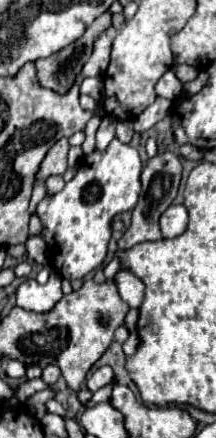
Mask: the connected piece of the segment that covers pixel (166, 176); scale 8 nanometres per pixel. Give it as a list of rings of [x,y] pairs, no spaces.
[[[164,152],[164,154],[158,154],[158,156],[150,158],[150,162],[146,164],[146,168],[142,172],[142,194],[140,194],[140,200],[138,200],[134,212],[132,212],[132,224],[118,242],[120,250],[132,248],[140,242],[162,238],[162,232],[158,228],[158,218],[174,202],[174,198],[178,194],[178,188],[180,188],[180,180],[182,180],[182,164],[180,164],[176,154]]]

